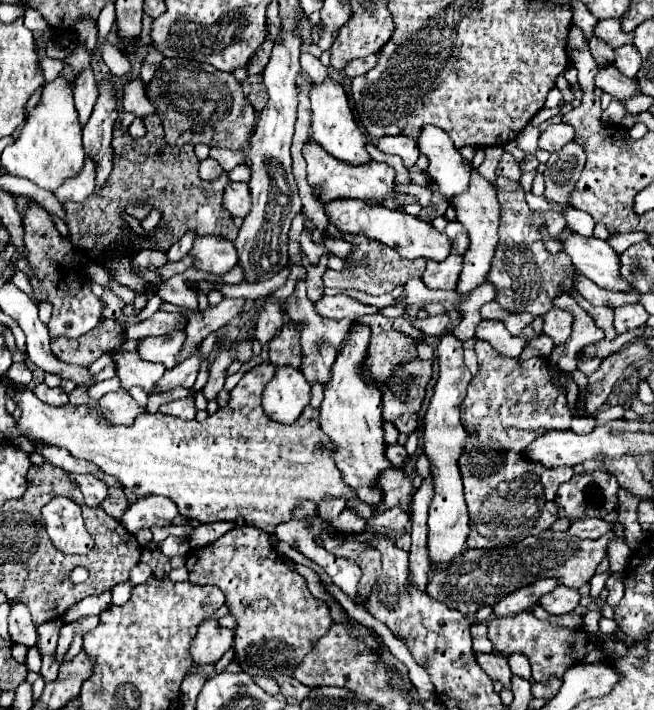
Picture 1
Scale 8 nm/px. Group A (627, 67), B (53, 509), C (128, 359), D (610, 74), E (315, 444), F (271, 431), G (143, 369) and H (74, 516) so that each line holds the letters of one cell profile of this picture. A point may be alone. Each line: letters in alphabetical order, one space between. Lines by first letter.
A
B H
C G
D
E F

